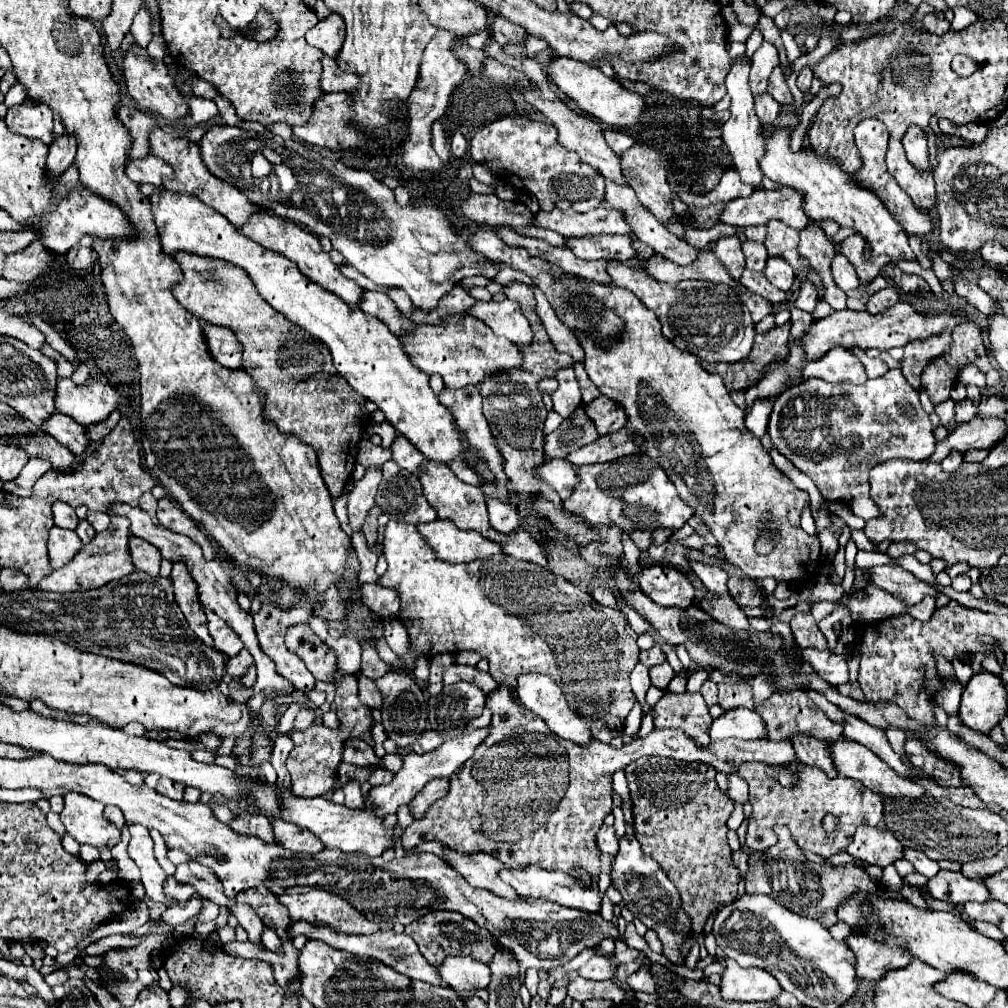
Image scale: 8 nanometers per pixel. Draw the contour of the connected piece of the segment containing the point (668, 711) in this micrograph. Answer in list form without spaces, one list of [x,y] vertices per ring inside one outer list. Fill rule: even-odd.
[[[665,692],[651,710],[655,728],[683,730],[685,734],[689,734],[689,738],[695,738],[699,746],[711,742],[707,734],[711,714],[701,692],[683,692],[683,694]]]

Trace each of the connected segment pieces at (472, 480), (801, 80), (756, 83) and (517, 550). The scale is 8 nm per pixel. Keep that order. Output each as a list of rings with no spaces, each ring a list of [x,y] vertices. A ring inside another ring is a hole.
[[[456,458],[449,464],[449,467],[463,482],[477,486],[479,488],[481,487],[481,480],[479,480],[477,474],[471,468],[466,466],[461,459]]]
[[[809,66],[801,68],[801,70],[799,70],[799,76],[797,76],[797,86],[799,86],[799,90],[801,90],[801,92],[807,92],[807,90],[811,88],[811,80],[813,80],[811,68],[809,68]]]
[[[763,42],[759,46],[759,50],[751,56],[749,86],[751,86],[753,98],[757,98],[759,94],[767,92],[767,80],[769,80],[769,74],[773,72],[775,66],[779,66],[777,48],[773,44],[769,44],[769,42]]]
[[[517,530],[513,536],[505,536],[501,542],[501,550],[513,558],[535,562],[537,566],[543,566],[543,568],[549,566],[539,544],[531,538],[527,530]]]

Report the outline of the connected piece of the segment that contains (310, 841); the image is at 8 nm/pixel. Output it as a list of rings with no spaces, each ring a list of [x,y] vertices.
[[[273,820],[271,826],[273,826],[275,842],[291,852],[315,854],[323,850],[323,842],[319,842],[319,838],[315,838],[309,830],[301,830],[285,820]]]

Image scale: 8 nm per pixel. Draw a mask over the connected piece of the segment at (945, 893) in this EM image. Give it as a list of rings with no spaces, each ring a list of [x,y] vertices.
[[[939,870],[937,876],[929,880],[925,890],[931,892],[933,898],[947,900],[953,904],[965,904],[969,900],[973,902],[987,902],[991,900],[991,892],[979,878],[965,878],[961,872],[949,872],[949,870]]]

